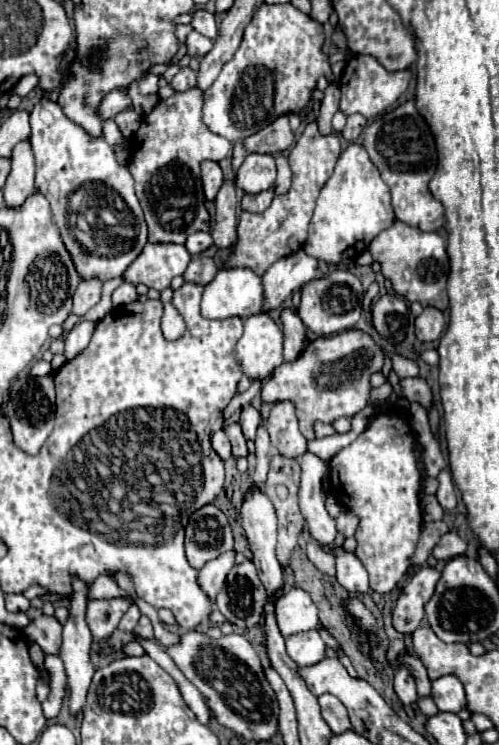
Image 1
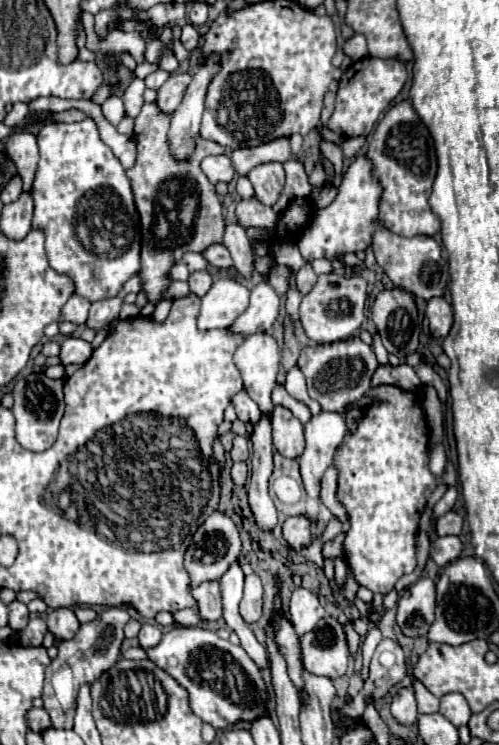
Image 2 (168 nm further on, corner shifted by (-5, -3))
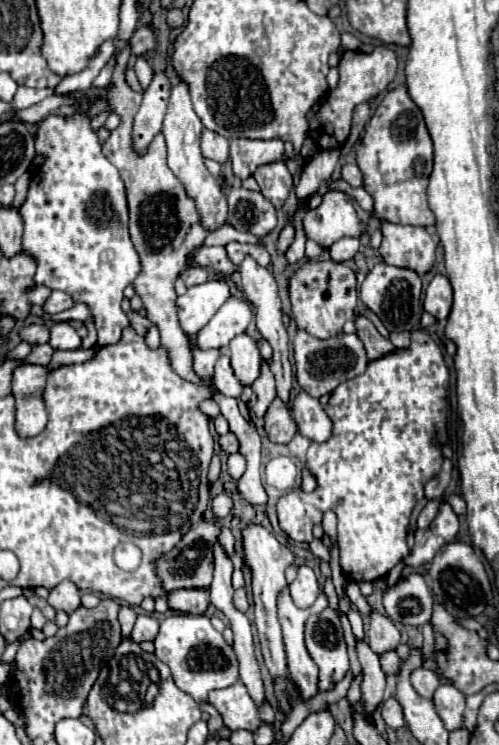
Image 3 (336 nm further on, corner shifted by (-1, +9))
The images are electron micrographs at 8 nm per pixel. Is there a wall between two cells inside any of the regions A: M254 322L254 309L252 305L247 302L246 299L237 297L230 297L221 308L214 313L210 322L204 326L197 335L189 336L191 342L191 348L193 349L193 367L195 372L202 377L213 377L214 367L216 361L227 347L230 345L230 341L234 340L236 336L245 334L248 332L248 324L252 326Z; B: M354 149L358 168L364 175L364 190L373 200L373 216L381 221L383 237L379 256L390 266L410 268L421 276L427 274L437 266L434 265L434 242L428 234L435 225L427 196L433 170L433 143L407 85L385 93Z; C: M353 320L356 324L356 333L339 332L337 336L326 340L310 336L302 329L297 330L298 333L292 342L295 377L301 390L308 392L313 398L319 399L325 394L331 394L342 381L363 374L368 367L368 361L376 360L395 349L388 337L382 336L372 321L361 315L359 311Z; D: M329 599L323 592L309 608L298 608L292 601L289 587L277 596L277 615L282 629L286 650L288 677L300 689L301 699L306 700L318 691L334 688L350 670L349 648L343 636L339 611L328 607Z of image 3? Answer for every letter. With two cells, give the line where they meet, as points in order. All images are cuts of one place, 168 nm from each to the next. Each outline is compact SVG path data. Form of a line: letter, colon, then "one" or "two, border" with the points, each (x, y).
A: two, border (196, 335), (193, 341), (196, 347), (204, 350), (210, 348), (224, 350)
B: two, border (381, 221), (420, 225), (428, 229)
C: two, border (356, 333), (355, 335), (360, 340), (366, 357), (369, 360)
D: two, border (327, 607), (313, 614), (304, 624), (304, 644), (318, 670), (316, 684), (319, 690)

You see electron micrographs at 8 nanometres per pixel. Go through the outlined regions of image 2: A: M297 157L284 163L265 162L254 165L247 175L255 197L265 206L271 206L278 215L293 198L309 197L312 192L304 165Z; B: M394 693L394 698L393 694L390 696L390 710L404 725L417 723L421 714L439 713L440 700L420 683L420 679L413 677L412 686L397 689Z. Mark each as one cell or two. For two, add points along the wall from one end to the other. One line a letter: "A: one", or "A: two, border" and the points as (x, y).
A: two, border (283, 163), (284, 182), (281, 192), (272, 206)
B: two, border (413, 685), (416, 708), (419, 714)

